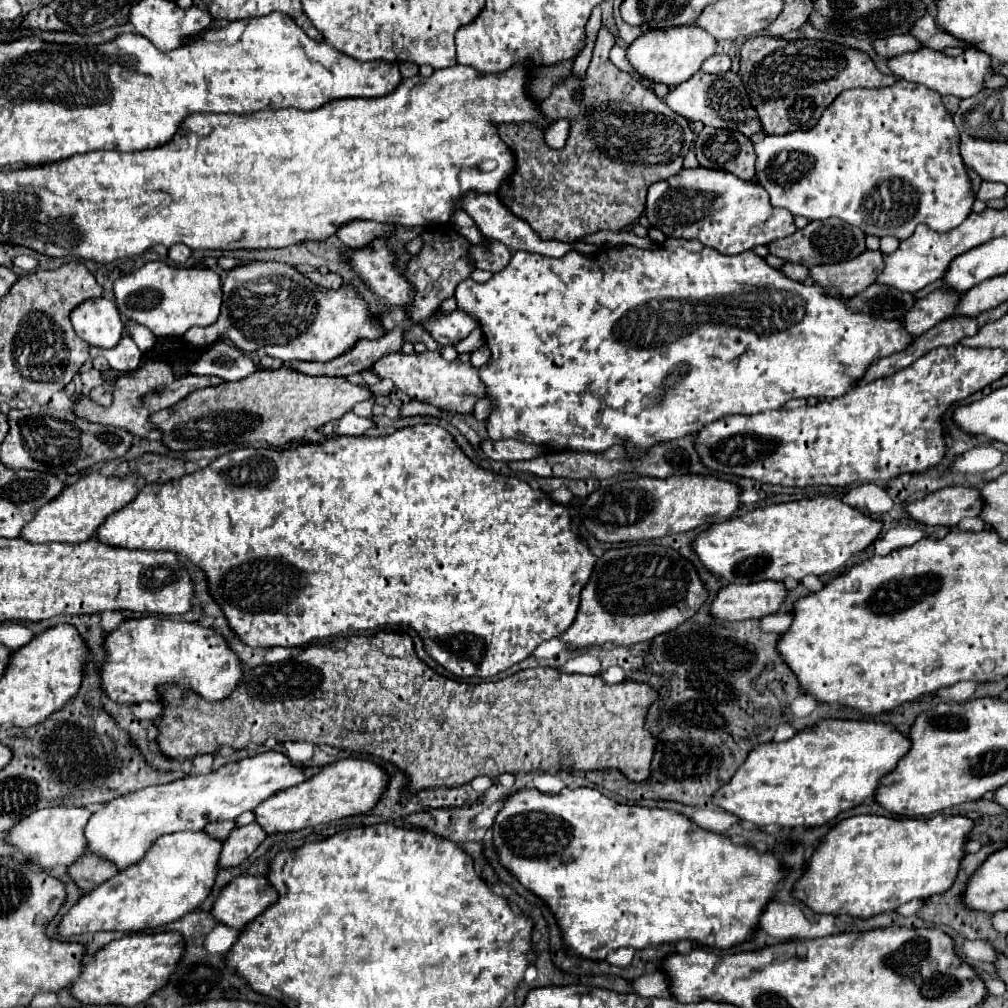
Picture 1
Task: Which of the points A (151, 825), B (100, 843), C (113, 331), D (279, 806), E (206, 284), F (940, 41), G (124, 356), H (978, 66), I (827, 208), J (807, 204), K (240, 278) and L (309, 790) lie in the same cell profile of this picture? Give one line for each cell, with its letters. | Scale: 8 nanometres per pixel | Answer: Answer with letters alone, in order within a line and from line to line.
A B
C
D L
E
F
G
H
I J
K

